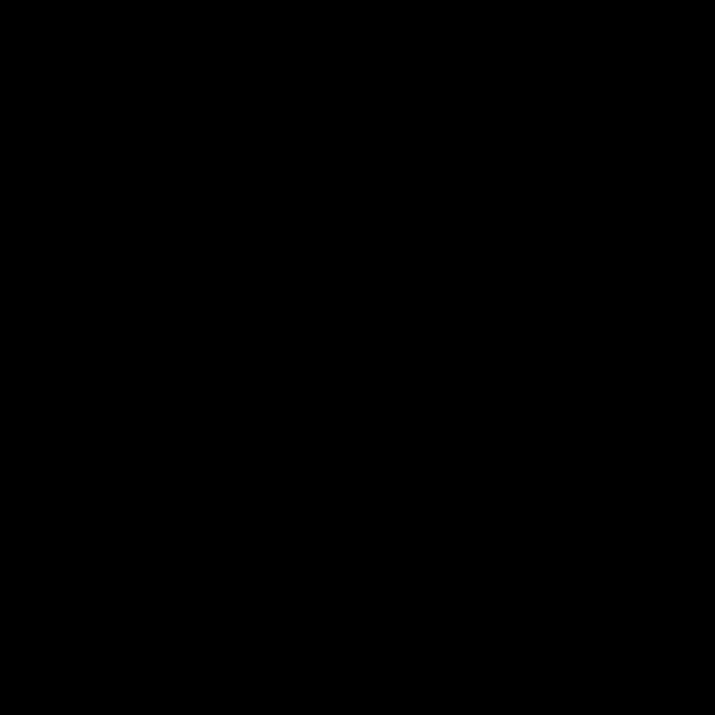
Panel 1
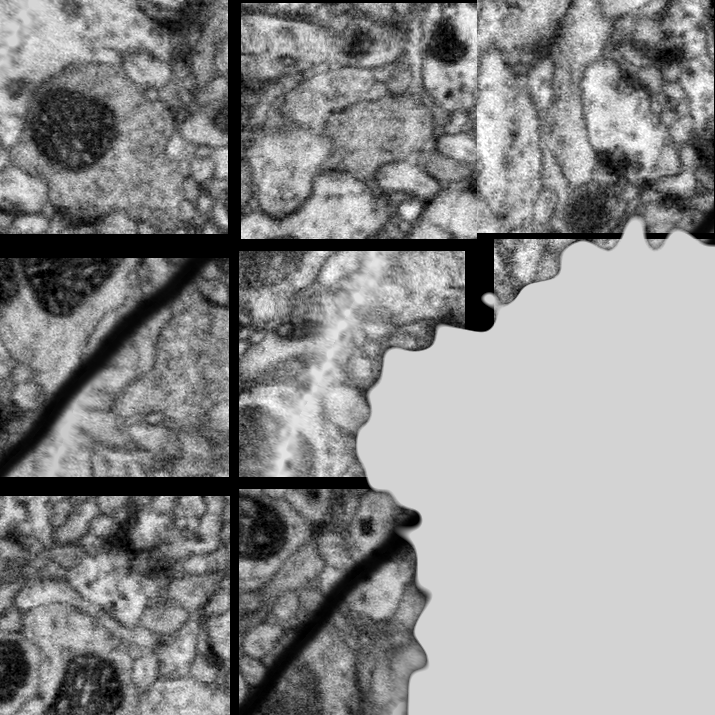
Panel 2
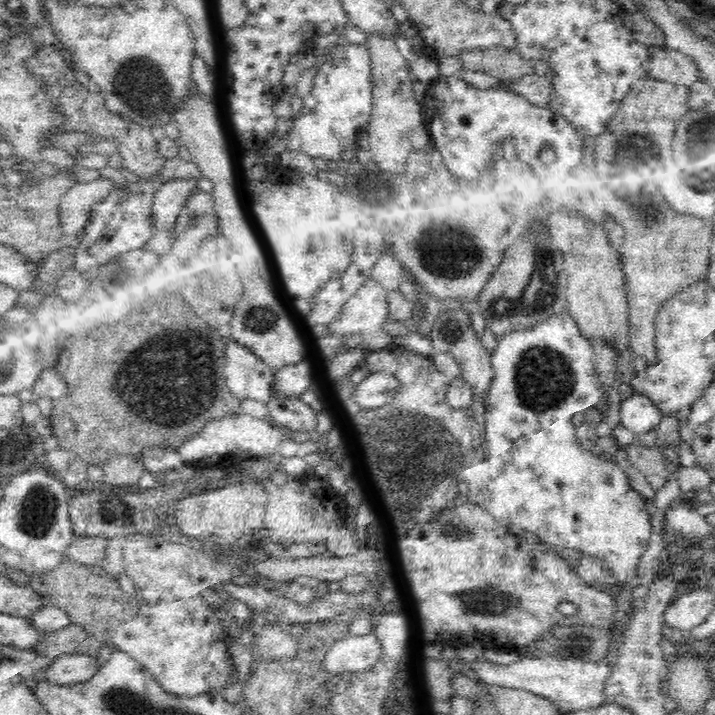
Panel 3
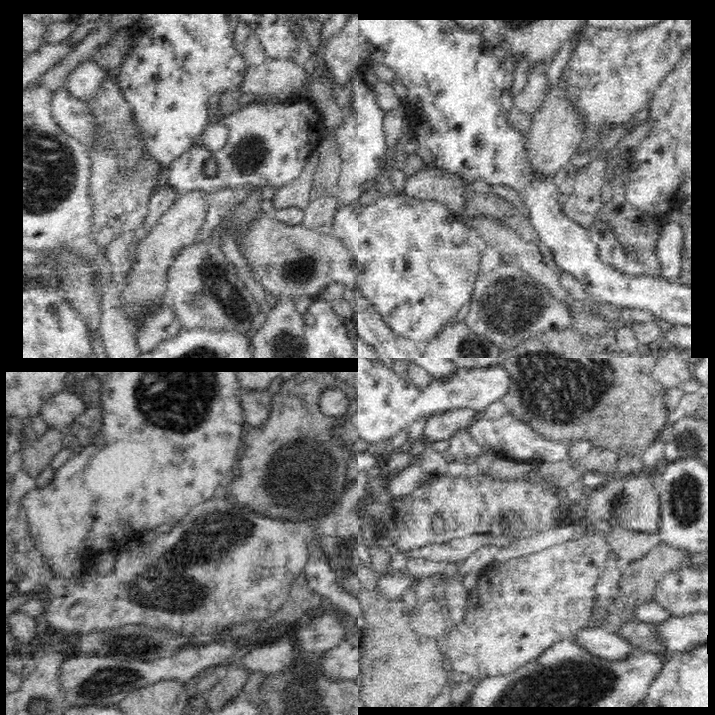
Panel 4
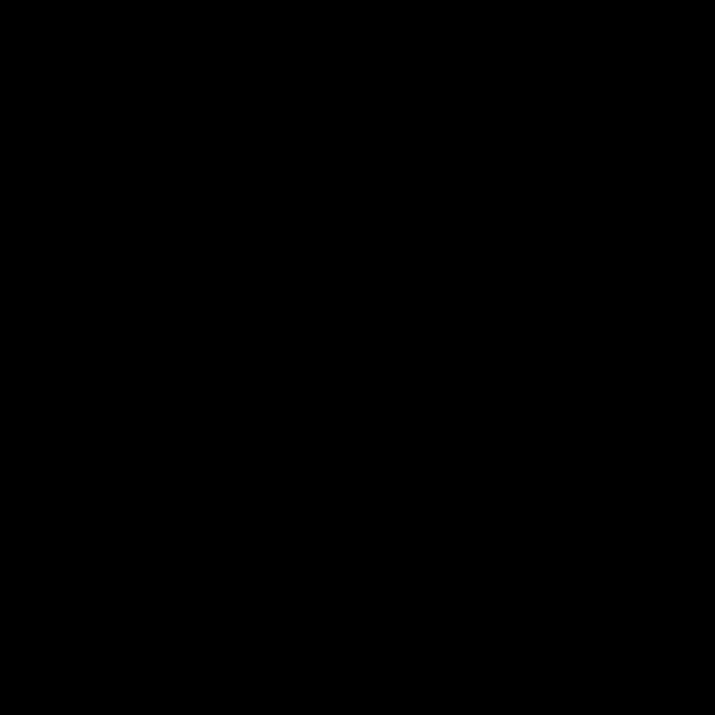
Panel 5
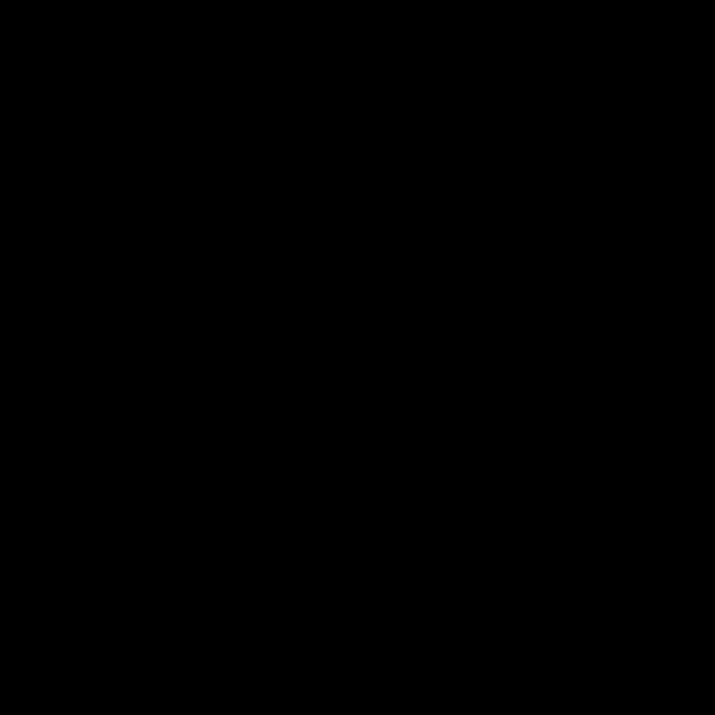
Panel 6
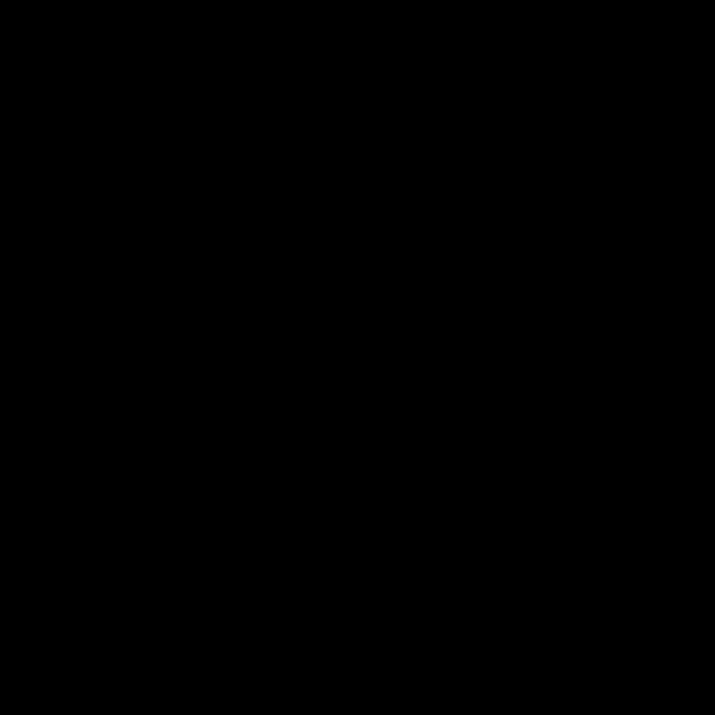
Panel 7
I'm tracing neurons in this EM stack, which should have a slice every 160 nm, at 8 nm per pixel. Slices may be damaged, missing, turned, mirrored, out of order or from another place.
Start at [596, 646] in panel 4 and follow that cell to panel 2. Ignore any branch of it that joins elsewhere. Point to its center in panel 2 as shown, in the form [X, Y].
[404, 176]

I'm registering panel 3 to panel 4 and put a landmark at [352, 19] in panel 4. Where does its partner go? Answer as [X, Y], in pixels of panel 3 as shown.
[386, 1]

